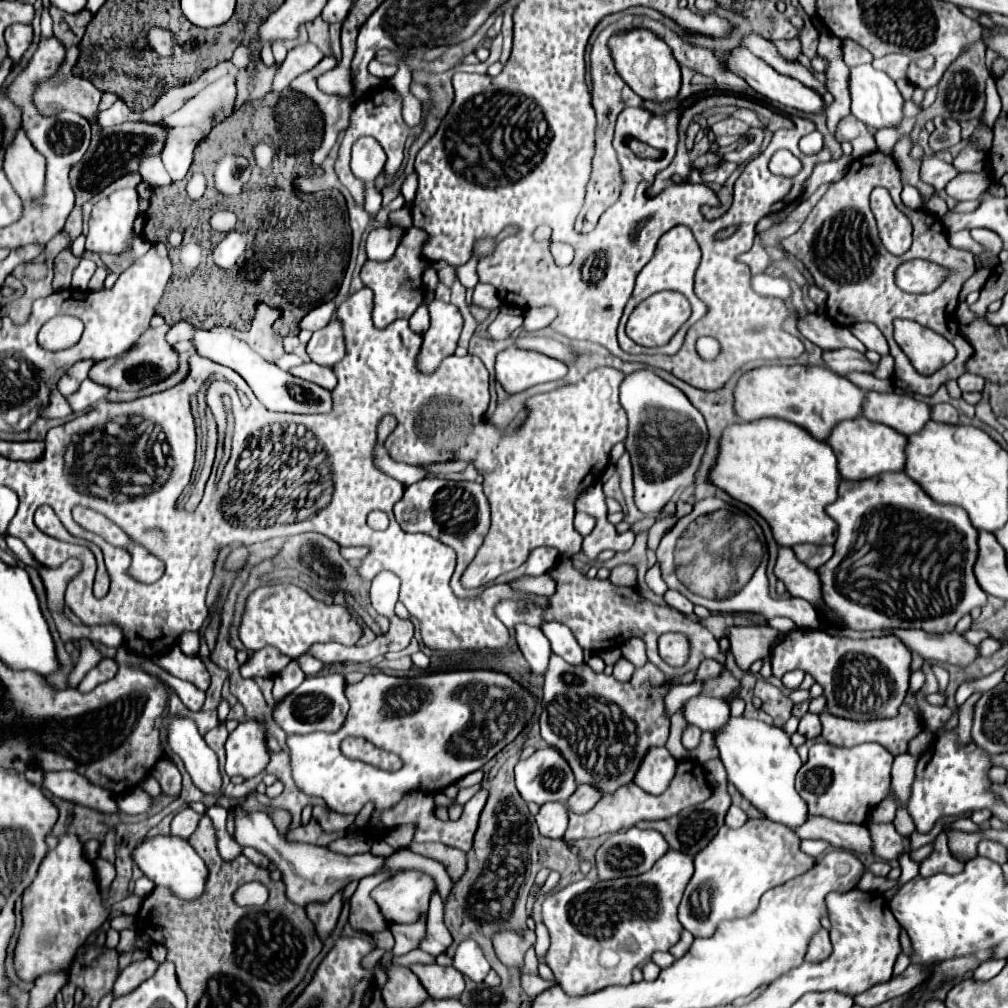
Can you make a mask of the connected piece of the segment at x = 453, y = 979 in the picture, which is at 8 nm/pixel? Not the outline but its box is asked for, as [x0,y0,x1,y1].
[411,965,465,999]

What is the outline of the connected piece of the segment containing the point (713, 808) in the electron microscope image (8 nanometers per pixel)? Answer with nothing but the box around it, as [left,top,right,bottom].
[637,759,731,857]

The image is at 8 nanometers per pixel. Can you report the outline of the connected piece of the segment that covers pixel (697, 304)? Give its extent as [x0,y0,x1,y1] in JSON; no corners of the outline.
[617,225,707,356]

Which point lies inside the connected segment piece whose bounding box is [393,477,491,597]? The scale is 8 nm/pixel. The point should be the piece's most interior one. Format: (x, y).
(456, 512)

